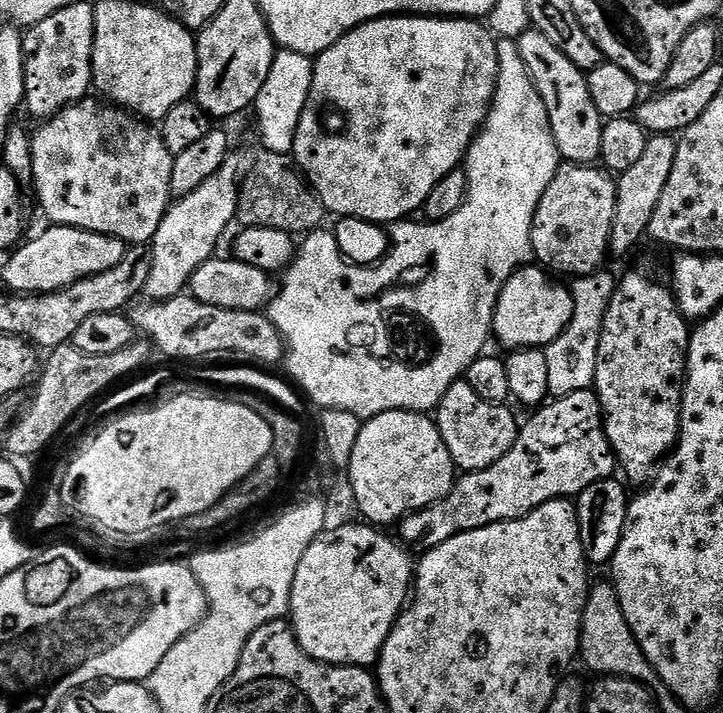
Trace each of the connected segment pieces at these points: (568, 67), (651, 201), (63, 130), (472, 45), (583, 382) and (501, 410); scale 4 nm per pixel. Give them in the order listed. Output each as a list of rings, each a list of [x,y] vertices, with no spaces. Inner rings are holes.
[[[530,30],[519,38],[522,62],[526,62],[526,70],[546,106],[546,114],[550,118],[550,130],[554,134],[554,142],[560,151],[561,161],[570,164],[595,165],[602,150],[602,130],[605,117],[598,114],[598,106],[594,106],[594,98],[590,98],[590,86],[587,75],[546,38],[546,34]]]
[[[653,135],[646,142],[646,151],[638,157],[637,164],[630,170],[619,173],[616,180],[614,224],[608,239],[608,246],[613,257],[626,255],[640,239],[645,239],[650,218],[654,218],[654,210],[658,206],[658,198],[662,198],[662,190],[666,190],[670,170],[674,170],[677,143],[675,135]]]
[[[85,98],[77,104],[69,104],[60,112],[51,113],[48,120],[40,129],[32,132],[32,157],[34,158],[34,193],[40,199],[40,208],[49,216],[53,225],[61,228],[81,228],[98,234],[106,234],[124,241],[128,246],[151,245],[154,234],[158,230],[158,222],[162,222],[164,211],[167,210],[170,201],[173,199],[170,190],[170,174],[174,174],[174,157],[170,150],[166,150],[166,144],[162,142],[159,127],[153,126],[143,118],[137,118],[133,113],[119,107],[103,108],[99,99]]]
[[[393,14],[382,16],[360,24],[352,32],[347,32],[334,46],[315,57],[312,65],[312,85],[306,110],[298,122],[298,134],[292,147],[294,159],[300,172],[306,177],[313,192],[329,213],[337,212],[340,218],[353,216],[369,220],[381,226],[392,226],[409,219],[411,212],[419,213],[424,207],[430,190],[446,178],[455,168],[461,167],[472,139],[484,126],[488,109],[492,106],[492,96],[496,93],[496,78],[500,73],[500,63],[496,54],[497,41],[483,23],[472,18],[433,18],[415,14]]]
[[[608,270],[573,279],[570,291],[574,300],[574,314],[571,316],[570,326],[544,350],[549,371],[548,393],[553,399],[593,387],[597,372],[598,342],[601,340],[605,312],[609,309],[610,298],[616,292],[617,283],[617,277],[608,273]]]
[[[464,378],[446,390],[440,407],[435,409],[434,419],[442,434],[442,442],[446,442],[446,450],[450,450],[450,458],[461,473],[486,470],[512,449],[518,420],[516,424],[516,416],[510,409],[503,404],[486,402],[486,398],[478,398]]]

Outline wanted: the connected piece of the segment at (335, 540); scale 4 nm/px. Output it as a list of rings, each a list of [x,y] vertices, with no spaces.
[[[367,523],[344,524],[341,528],[329,527],[321,532],[320,537],[308,547],[306,554],[302,554],[302,562],[298,562],[298,570],[294,574],[292,583],[292,607],[290,609],[290,623],[292,631],[296,634],[296,641],[300,644],[300,649],[318,662],[323,664],[346,664],[357,668],[371,669],[376,661],[380,659],[380,651],[390,634],[390,630],[396,625],[401,612],[404,611],[410,600],[410,593],[414,588],[414,560],[411,560],[409,549],[405,545],[392,540],[387,536],[387,531],[381,530],[376,526],[369,526]]]

